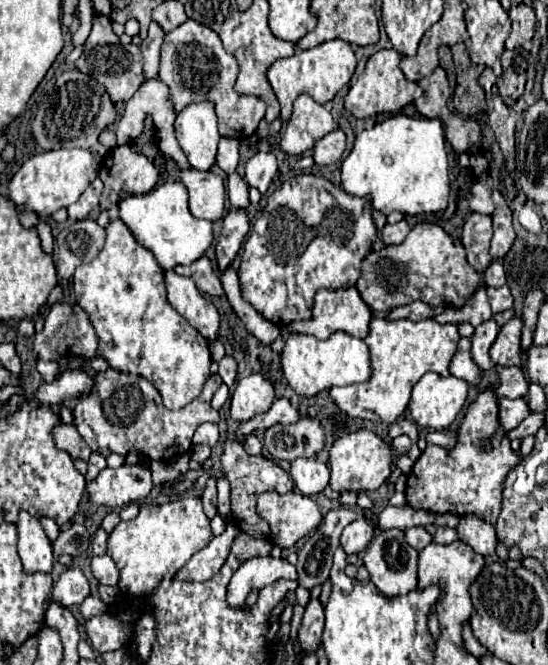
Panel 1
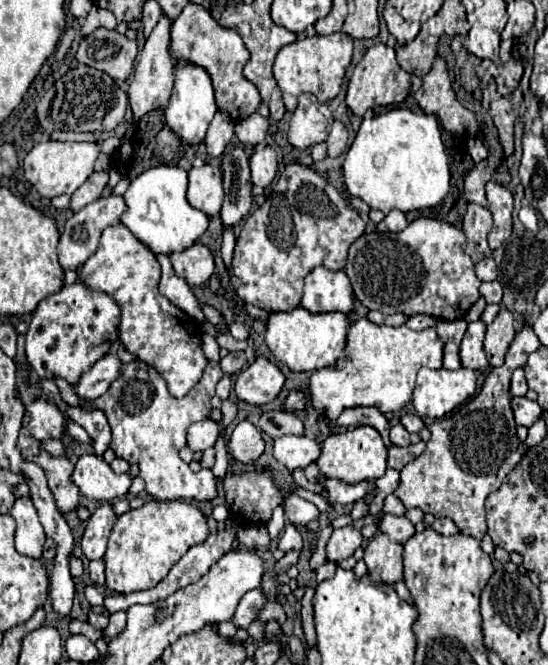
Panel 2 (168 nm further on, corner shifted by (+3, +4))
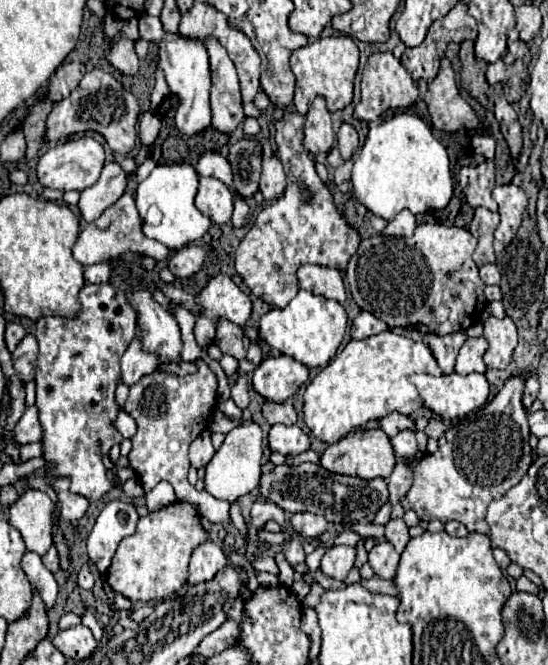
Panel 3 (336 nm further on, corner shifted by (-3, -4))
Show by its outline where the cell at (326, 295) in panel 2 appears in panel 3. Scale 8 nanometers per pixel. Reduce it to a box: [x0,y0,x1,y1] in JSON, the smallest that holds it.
[296,265,346,303]

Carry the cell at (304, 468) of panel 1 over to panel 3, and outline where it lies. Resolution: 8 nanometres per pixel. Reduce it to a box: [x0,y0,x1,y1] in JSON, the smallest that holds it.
[268,423,310,455]

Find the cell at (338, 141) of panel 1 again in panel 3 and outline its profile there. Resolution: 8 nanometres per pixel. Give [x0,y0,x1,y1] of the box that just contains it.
[338,123,358,159]

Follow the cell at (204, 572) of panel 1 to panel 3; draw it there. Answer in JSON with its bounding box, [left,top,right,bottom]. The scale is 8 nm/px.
[188,541,226,585]

